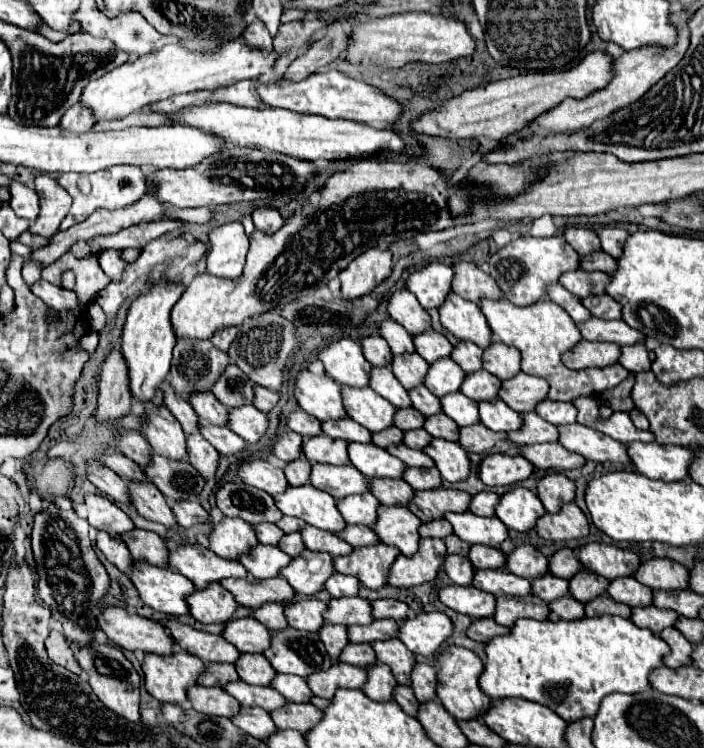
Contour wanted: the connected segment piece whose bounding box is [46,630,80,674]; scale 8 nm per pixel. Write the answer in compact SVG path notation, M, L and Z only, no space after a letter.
M52 630L46 638L46 650L48 650L48 656L52 662L64 666L66 670L74 672L74 674L80 674L80 664L76 662L74 654L72 654L72 648L70 644L66 642L64 634L58 632L58 630Z

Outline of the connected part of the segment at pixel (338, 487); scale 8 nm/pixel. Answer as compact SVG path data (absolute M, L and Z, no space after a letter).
M314 464L310 474L310 484L334 496L336 500L350 494L368 494L370 480L364 478L352 464L332 466L332 464Z

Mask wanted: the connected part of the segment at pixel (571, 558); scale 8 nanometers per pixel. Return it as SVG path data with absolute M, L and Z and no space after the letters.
M562 548L562 550L558 550L558 552L550 558L550 572L552 572L554 576L560 576L560 578L564 578L564 580L570 580L572 574L576 574L576 572L580 572L580 570L584 570L584 566L582 566L580 560L576 558L574 550L570 550L570 548Z

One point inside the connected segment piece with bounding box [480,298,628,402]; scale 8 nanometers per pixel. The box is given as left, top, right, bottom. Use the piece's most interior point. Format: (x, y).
(542, 332)

